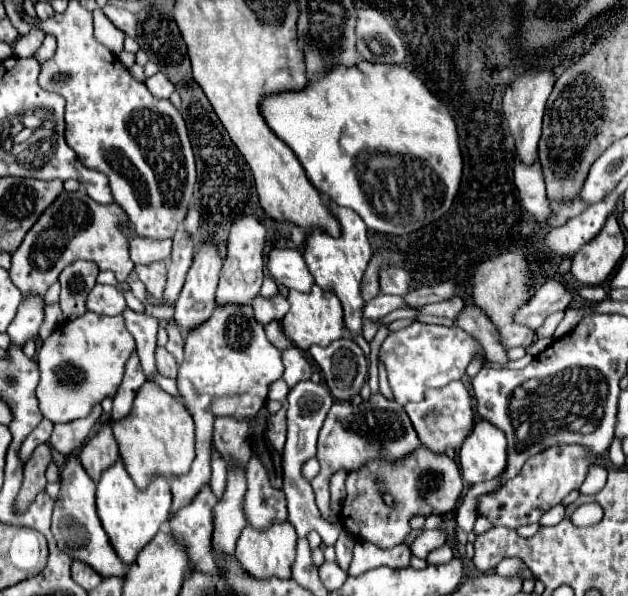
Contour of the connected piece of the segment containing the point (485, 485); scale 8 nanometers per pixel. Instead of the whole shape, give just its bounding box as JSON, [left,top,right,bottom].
[455,477,500,533]

